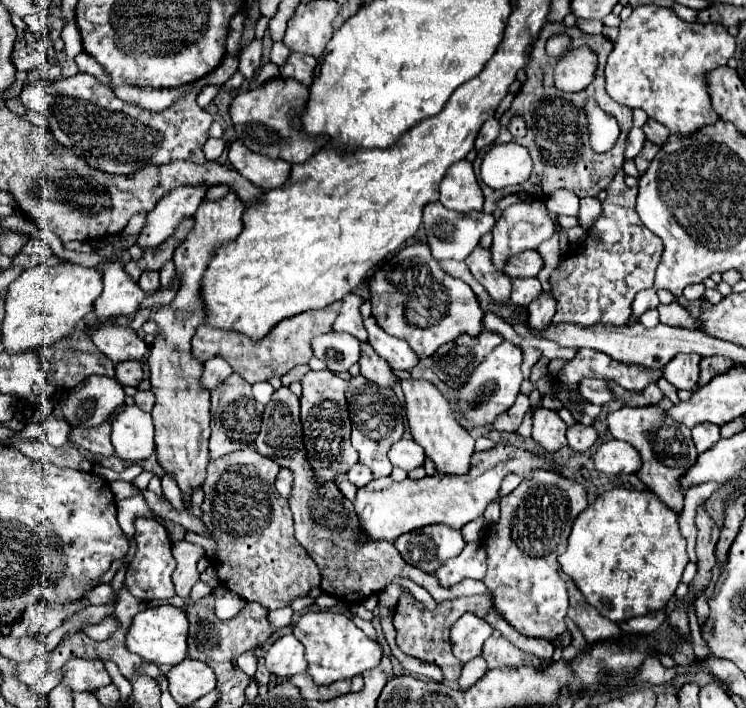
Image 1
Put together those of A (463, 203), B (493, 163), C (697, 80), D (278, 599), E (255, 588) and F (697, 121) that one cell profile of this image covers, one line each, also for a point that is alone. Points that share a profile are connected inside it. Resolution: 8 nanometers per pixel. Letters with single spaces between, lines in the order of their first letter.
A
B
C F
D E

